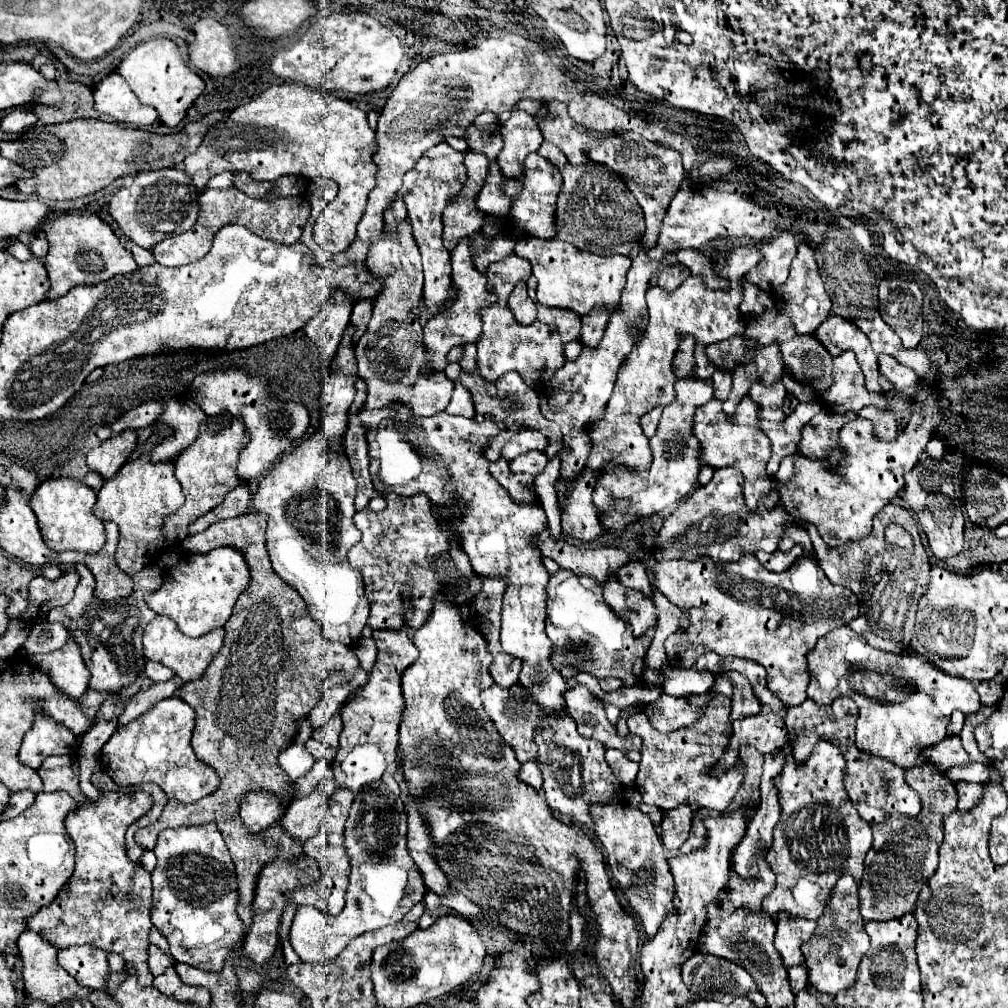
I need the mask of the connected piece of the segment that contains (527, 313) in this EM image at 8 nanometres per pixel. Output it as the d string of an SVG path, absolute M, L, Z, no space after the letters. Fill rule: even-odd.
M518 284L514 288L514 292L510 294L510 300L508 300L508 306L512 308L512 314L514 318L520 322L520 324L532 324L534 318L536 318L536 306L534 302L528 298L526 294L526 284Z

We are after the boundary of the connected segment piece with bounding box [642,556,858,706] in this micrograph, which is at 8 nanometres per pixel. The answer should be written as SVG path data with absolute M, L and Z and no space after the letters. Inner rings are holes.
M652 556L642 562L654 576L654 586L692 620L690 632L676 632L666 638L668 662L674 668L690 668L704 652L754 660L766 668L768 688L784 706L798 706L806 698L806 652L816 646L820 636L858 616L854 592L832 584L816 560L806 556L800 556L780 574L762 568L756 556L740 556L738 562L730 564L714 564L706 556L694 562L686 558L656 560Z

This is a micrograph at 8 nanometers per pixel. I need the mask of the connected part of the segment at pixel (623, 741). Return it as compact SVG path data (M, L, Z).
M578 684L564 698L566 698L566 712L576 720L578 732L582 736L594 736L606 748L616 748L622 752L640 750L640 738L632 734L620 738L616 724L612 724L606 718L602 702L594 698L584 684Z

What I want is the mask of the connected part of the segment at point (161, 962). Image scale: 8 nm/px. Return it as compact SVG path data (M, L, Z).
M150 944L150 958L148 958L148 966L150 966L150 970L154 972L154 976L160 976L160 974L162 974L166 968L170 968L172 964L174 964L172 956L164 954L158 946Z

